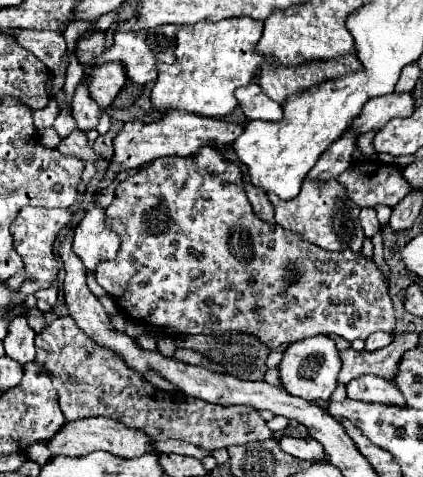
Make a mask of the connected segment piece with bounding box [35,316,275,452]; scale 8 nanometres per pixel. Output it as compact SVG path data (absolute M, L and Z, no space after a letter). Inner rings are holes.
M69 316L47 324L45 332L37 334L35 348L35 362L47 372L53 372L51 382L59 394L59 406L67 420L81 420L91 416L113 418L133 430L143 430L153 440L181 438L207 452L227 448L231 444L275 438L275 432L267 426L259 412L249 406L209 404L181 392L165 392L159 388L149 388L147 394L145 378L129 370L129 366L125 366L125 362L111 350L91 342L91 338L87 338ZM57 376L69 378L73 386L65 386L65 382L61 382Z

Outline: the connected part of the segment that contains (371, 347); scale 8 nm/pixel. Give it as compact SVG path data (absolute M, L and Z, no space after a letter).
M377 332L377 334L373 334L371 338L367 338L367 340L365 340L365 350L367 350L367 352L381 350L381 348L389 346L389 342L391 342L391 340L393 340L393 336L383 334L383 332Z

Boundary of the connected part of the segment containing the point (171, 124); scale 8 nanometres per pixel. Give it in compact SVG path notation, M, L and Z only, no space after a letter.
M169 112L161 120L155 120L151 124L127 122L113 140L115 154L111 158L111 166L109 166L109 170L105 174L105 180L99 184L99 190L107 188L111 184L111 180L113 180L113 176L119 170L139 168L139 166L145 166L145 164L153 162L155 158L161 158L161 156L181 156L181 158L193 156L203 146L223 148L223 146L231 144L241 132L243 132L241 124L231 124L231 122L225 122L225 120L203 118L203 116L185 114L185 112Z

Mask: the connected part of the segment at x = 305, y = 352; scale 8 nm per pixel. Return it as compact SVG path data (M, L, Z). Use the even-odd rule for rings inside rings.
M311 336L305 340L299 340L291 344L285 350L285 356L279 364L281 382L285 390L293 396L305 398L305 400L329 400L329 396L337 388L337 374L341 370L341 358L335 342L329 336Z

